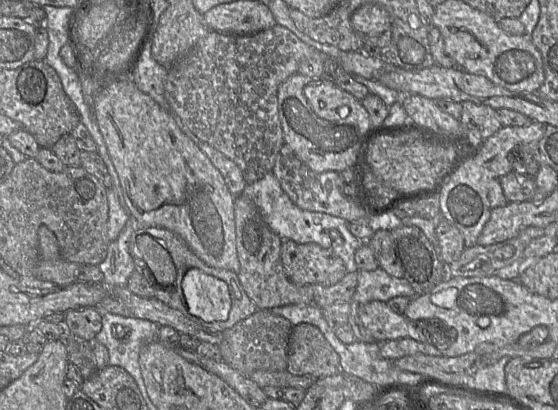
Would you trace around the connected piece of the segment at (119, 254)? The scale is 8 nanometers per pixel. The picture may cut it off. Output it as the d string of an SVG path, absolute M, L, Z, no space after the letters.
M130 216L117 239L109 243L105 259L98 264L106 287L125 286L129 276L136 269L130 254L130 238L135 229L136 221Z

